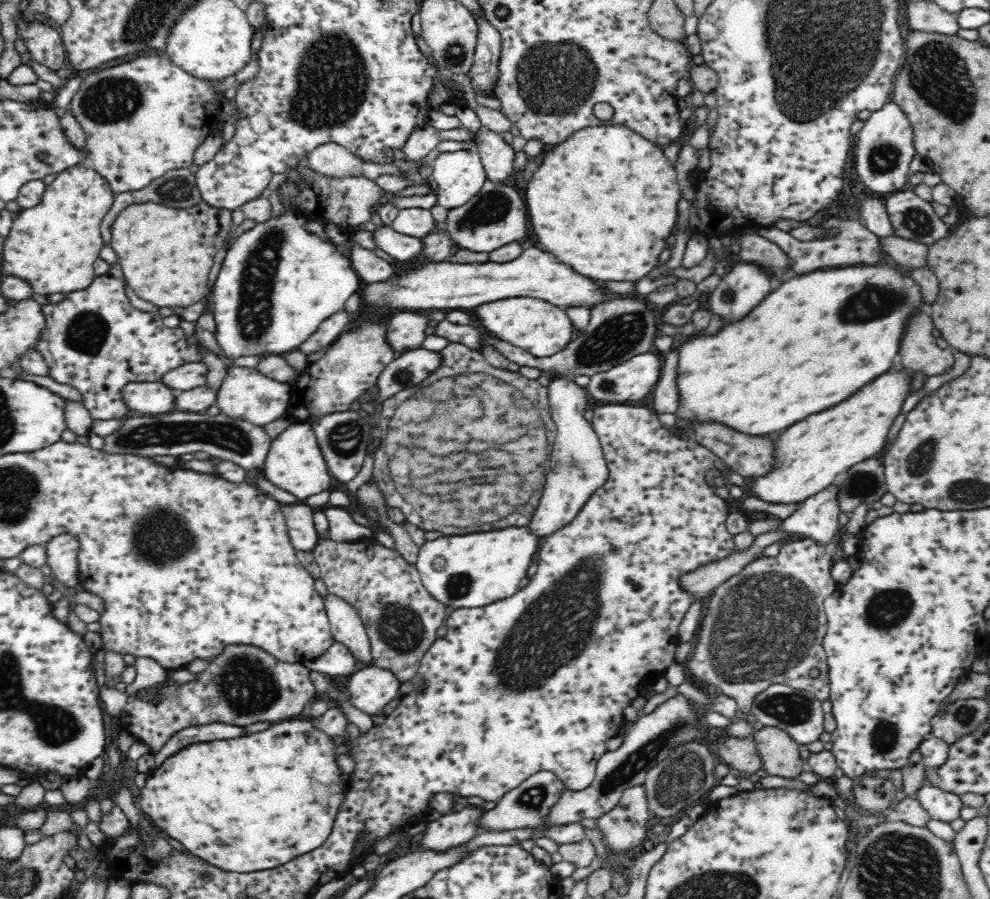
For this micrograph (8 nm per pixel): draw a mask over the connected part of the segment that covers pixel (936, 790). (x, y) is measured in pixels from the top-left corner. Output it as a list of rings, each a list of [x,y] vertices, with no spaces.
[[[926,779],[920,785],[914,798],[926,809],[930,818],[948,823],[959,817],[963,805],[961,796],[943,790],[930,779]]]

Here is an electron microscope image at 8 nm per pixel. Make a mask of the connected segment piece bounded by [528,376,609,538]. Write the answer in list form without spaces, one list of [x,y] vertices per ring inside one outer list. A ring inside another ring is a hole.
[[[565,376],[551,380],[547,389],[557,436],[550,456],[550,471],[545,478],[544,490],[541,490],[540,502],[537,503],[536,513],[528,526],[529,530],[538,533],[541,538],[546,538],[572,523],[592,494],[600,490],[609,479],[601,442],[593,426],[584,417],[588,406],[587,390]]]

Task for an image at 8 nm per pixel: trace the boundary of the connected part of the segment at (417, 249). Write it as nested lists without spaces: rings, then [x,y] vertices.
[[[392,226],[376,228],[375,238],[379,248],[398,260],[399,263],[416,260],[424,254],[424,239],[396,232]]]

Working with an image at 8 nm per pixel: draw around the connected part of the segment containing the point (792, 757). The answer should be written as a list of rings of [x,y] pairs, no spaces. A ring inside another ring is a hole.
[[[766,726],[754,732],[758,754],[770,776],[798,780],[806,771],[806,760],[800,756],[800,745],[776,726]]]

